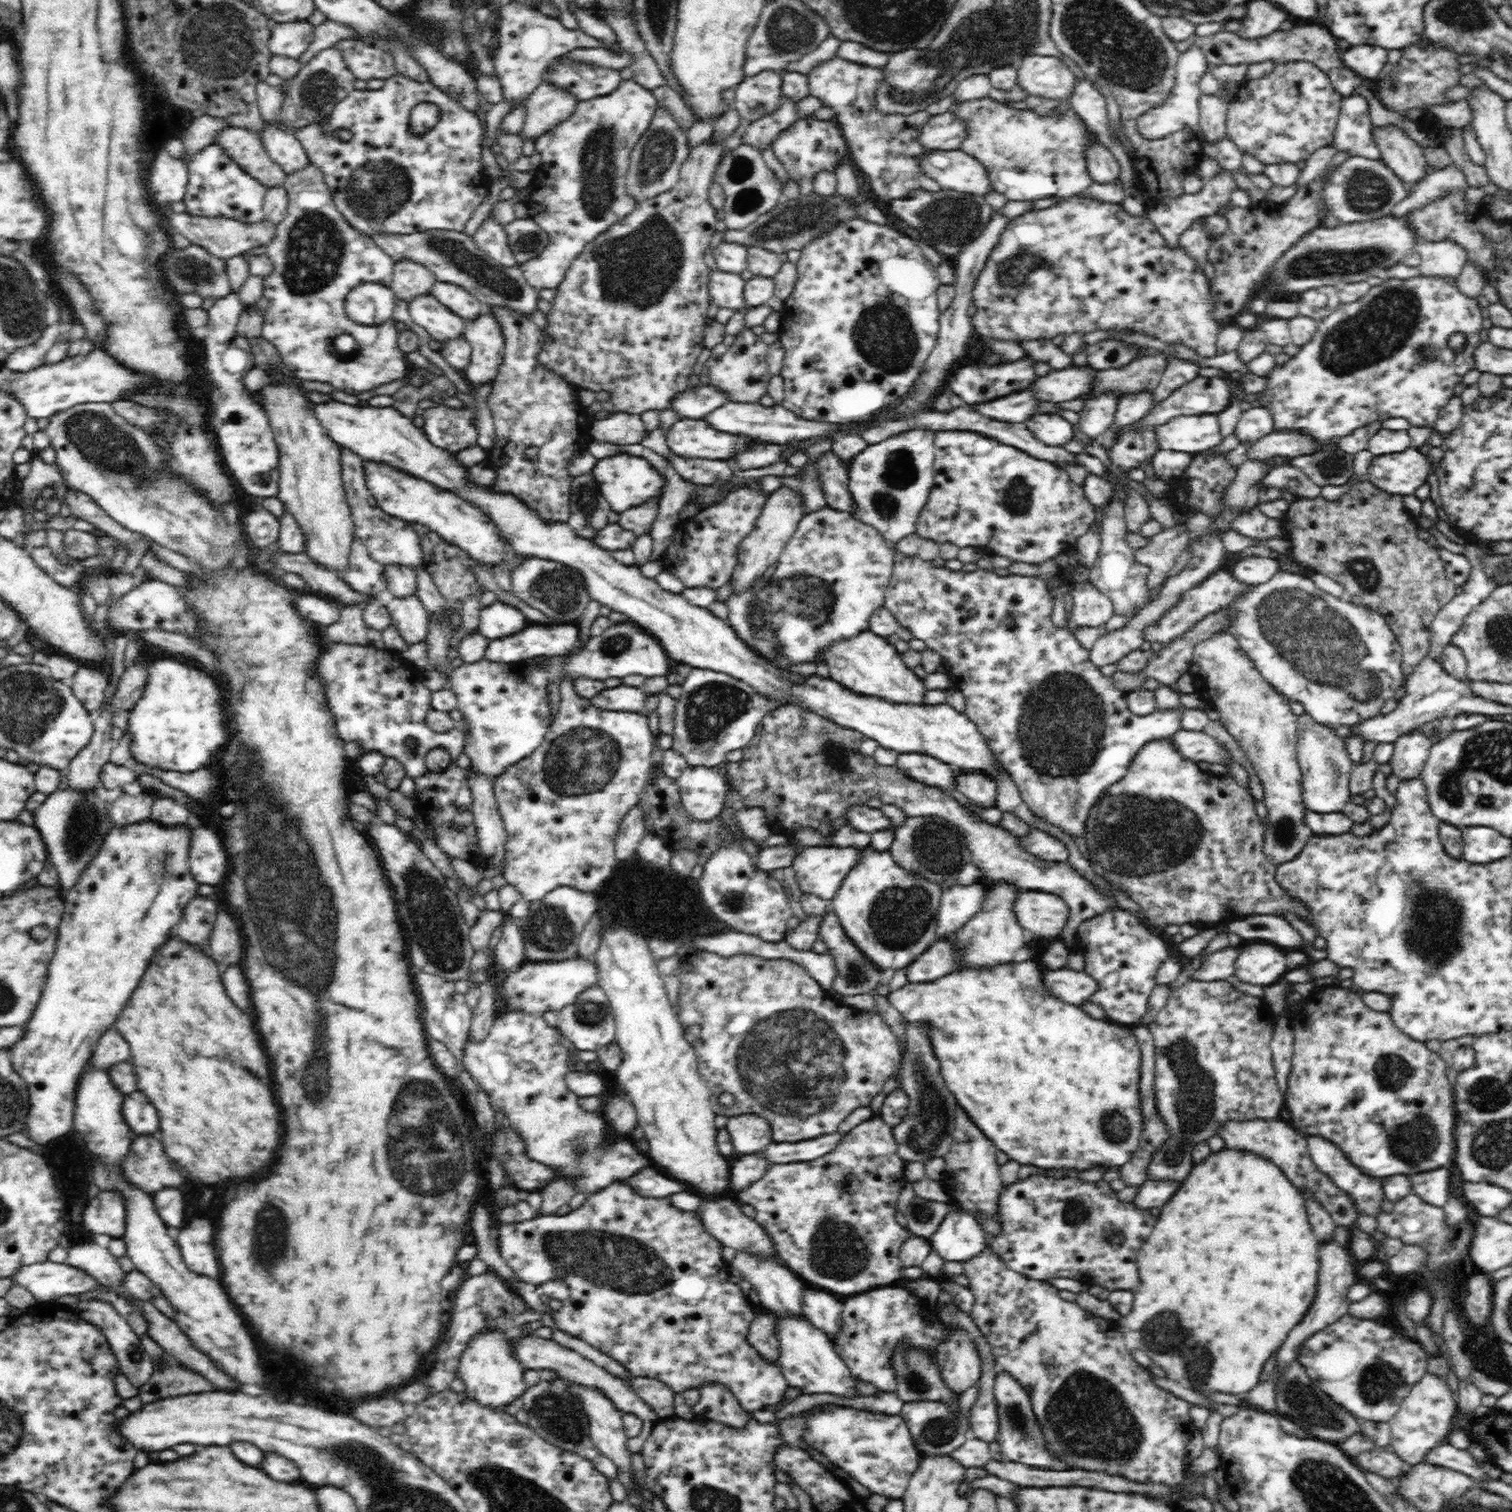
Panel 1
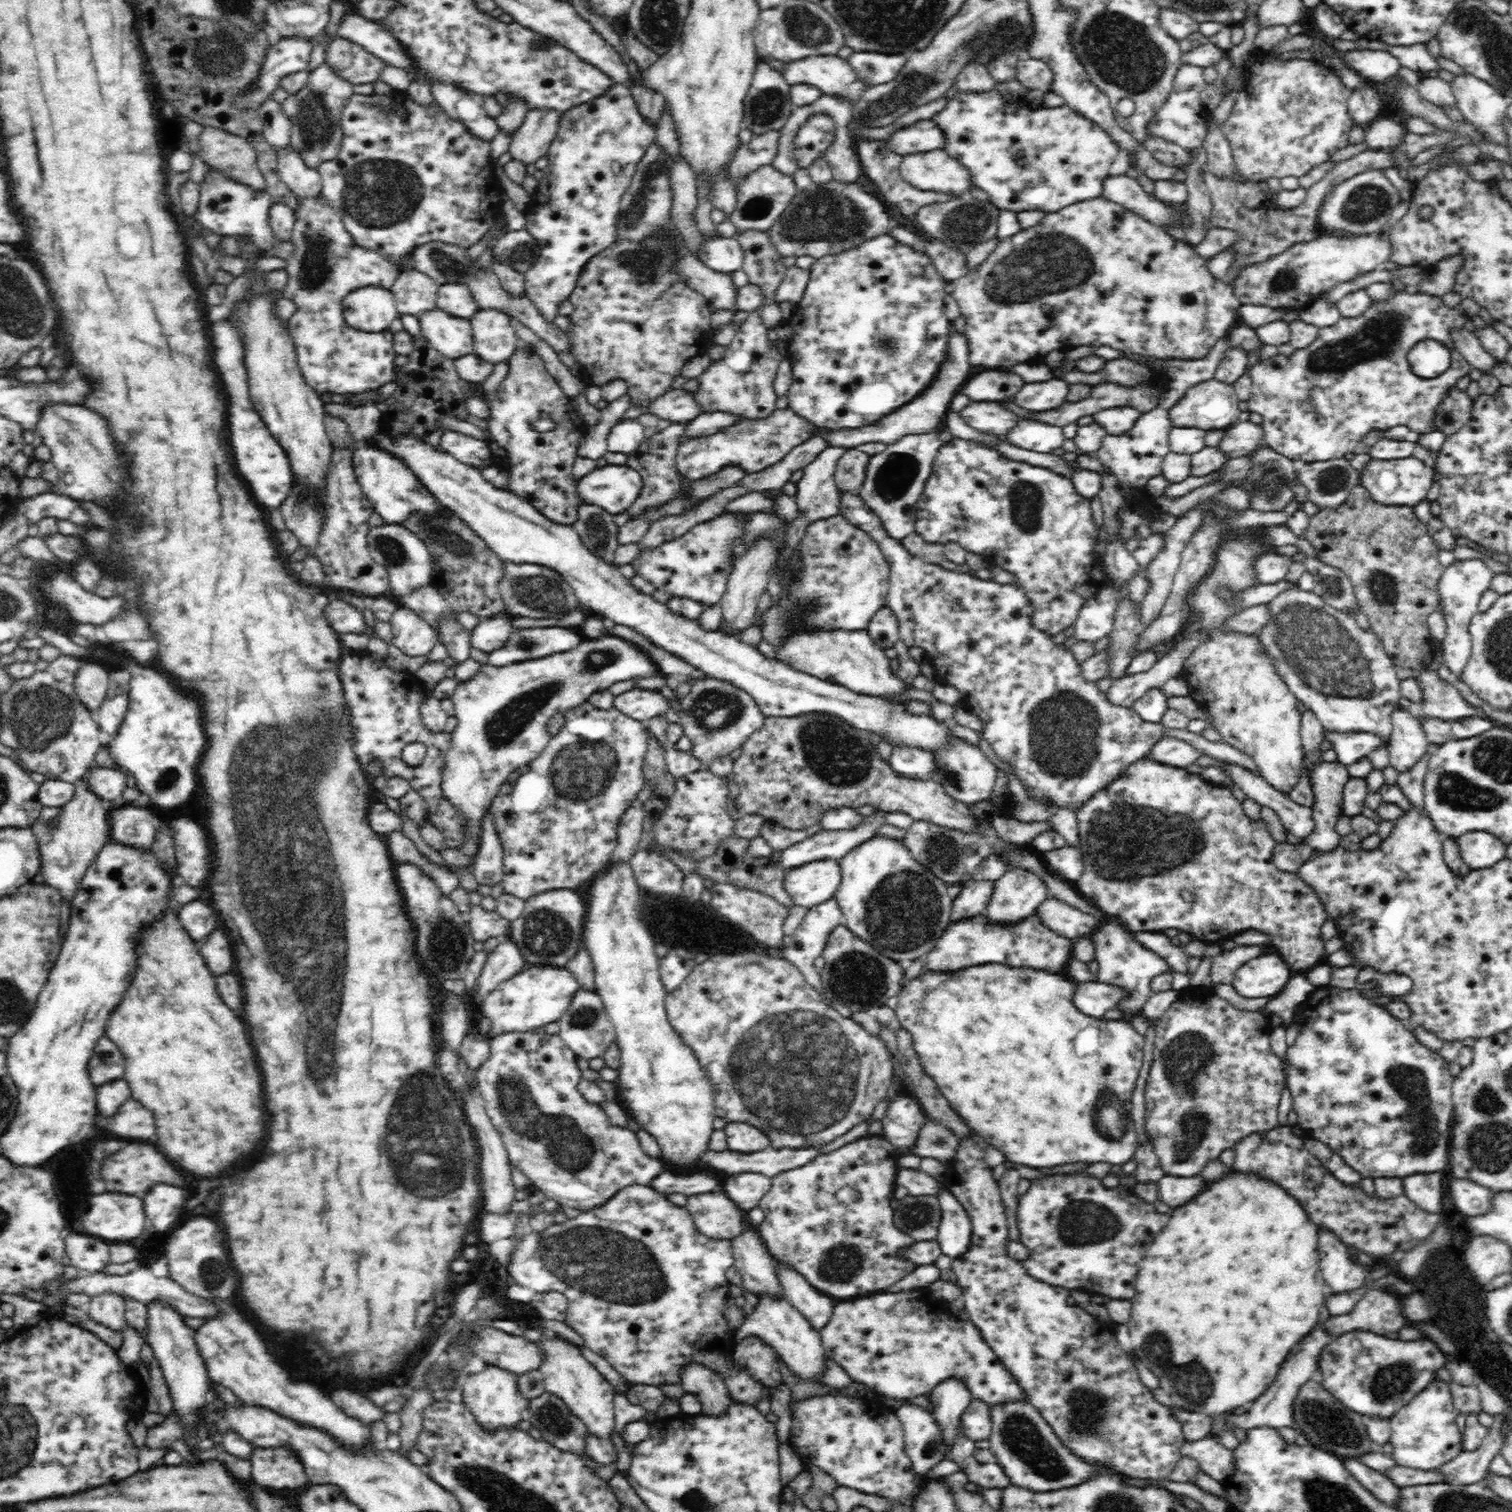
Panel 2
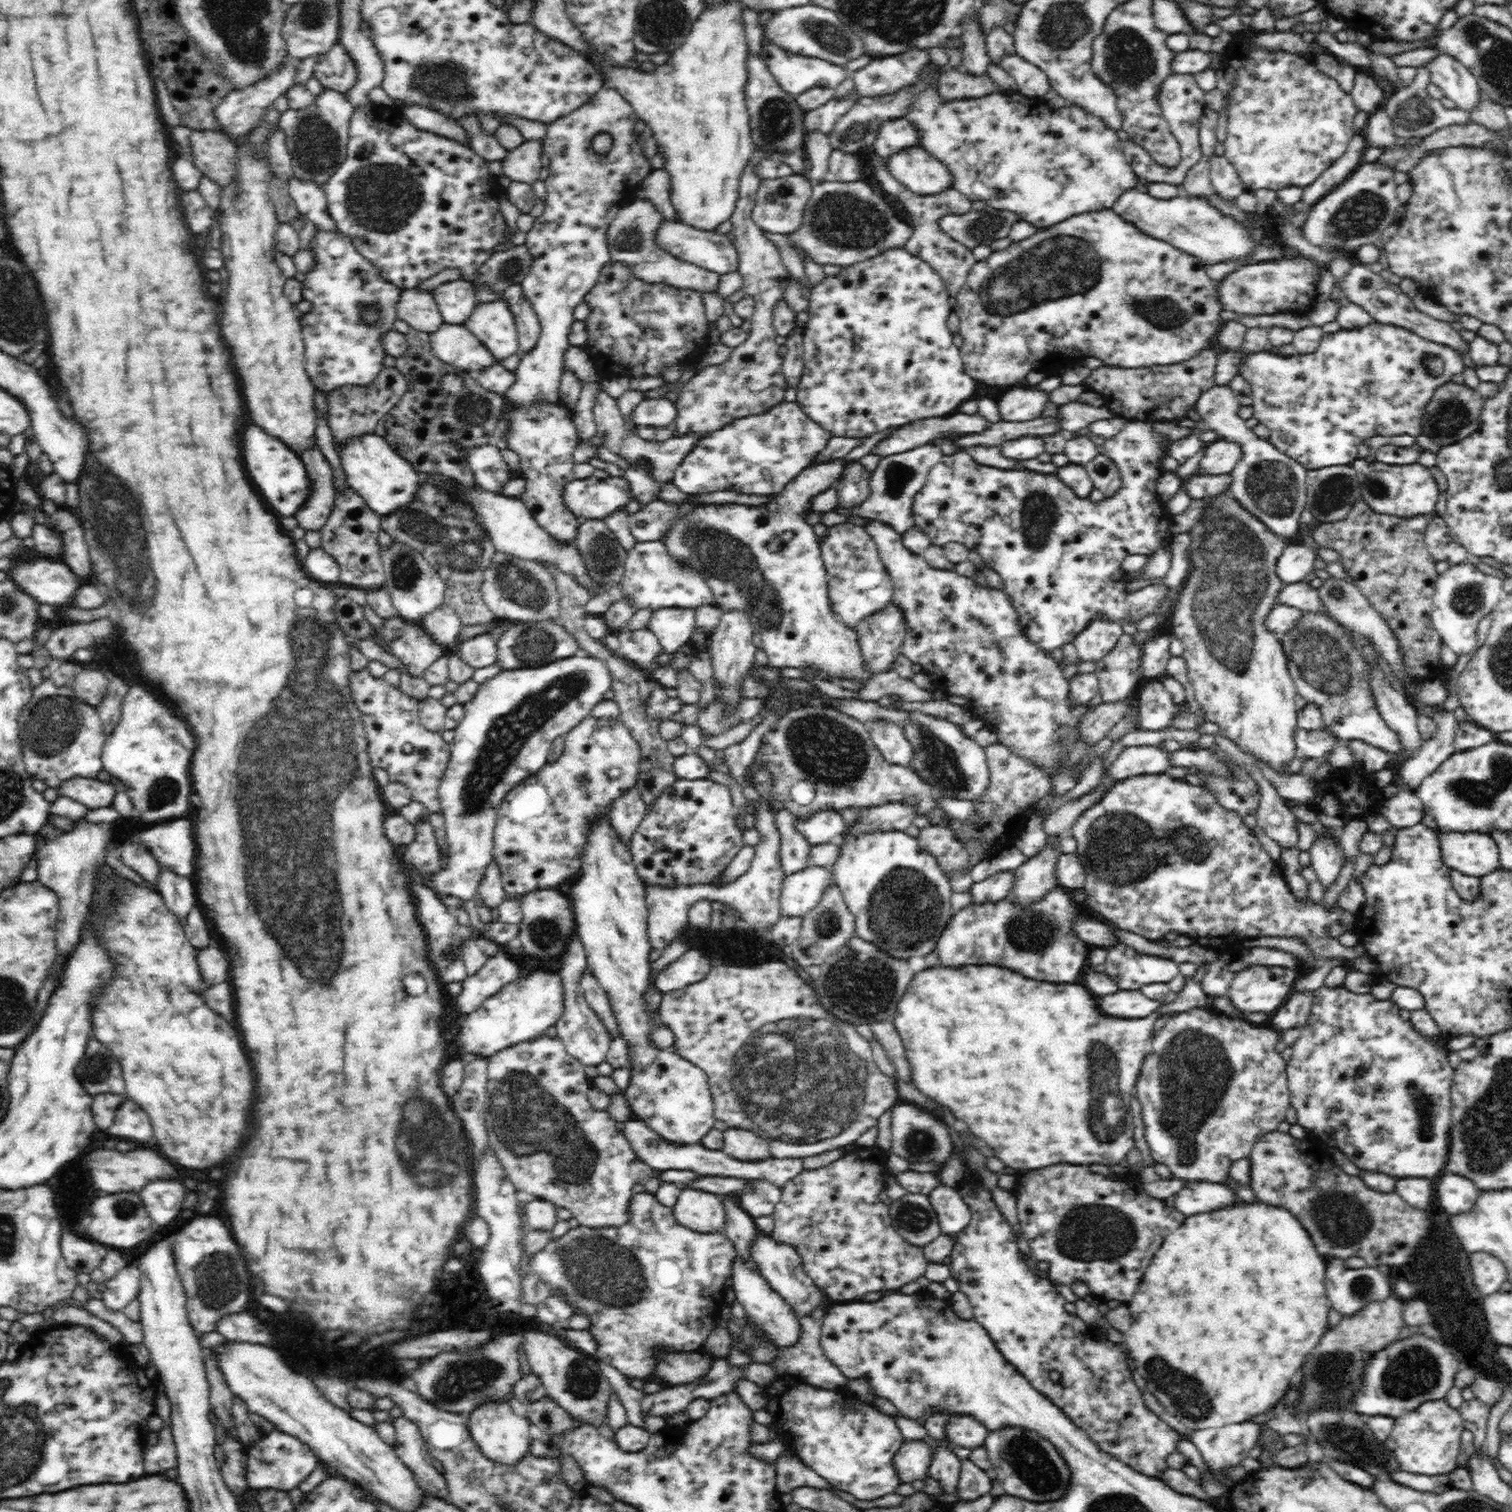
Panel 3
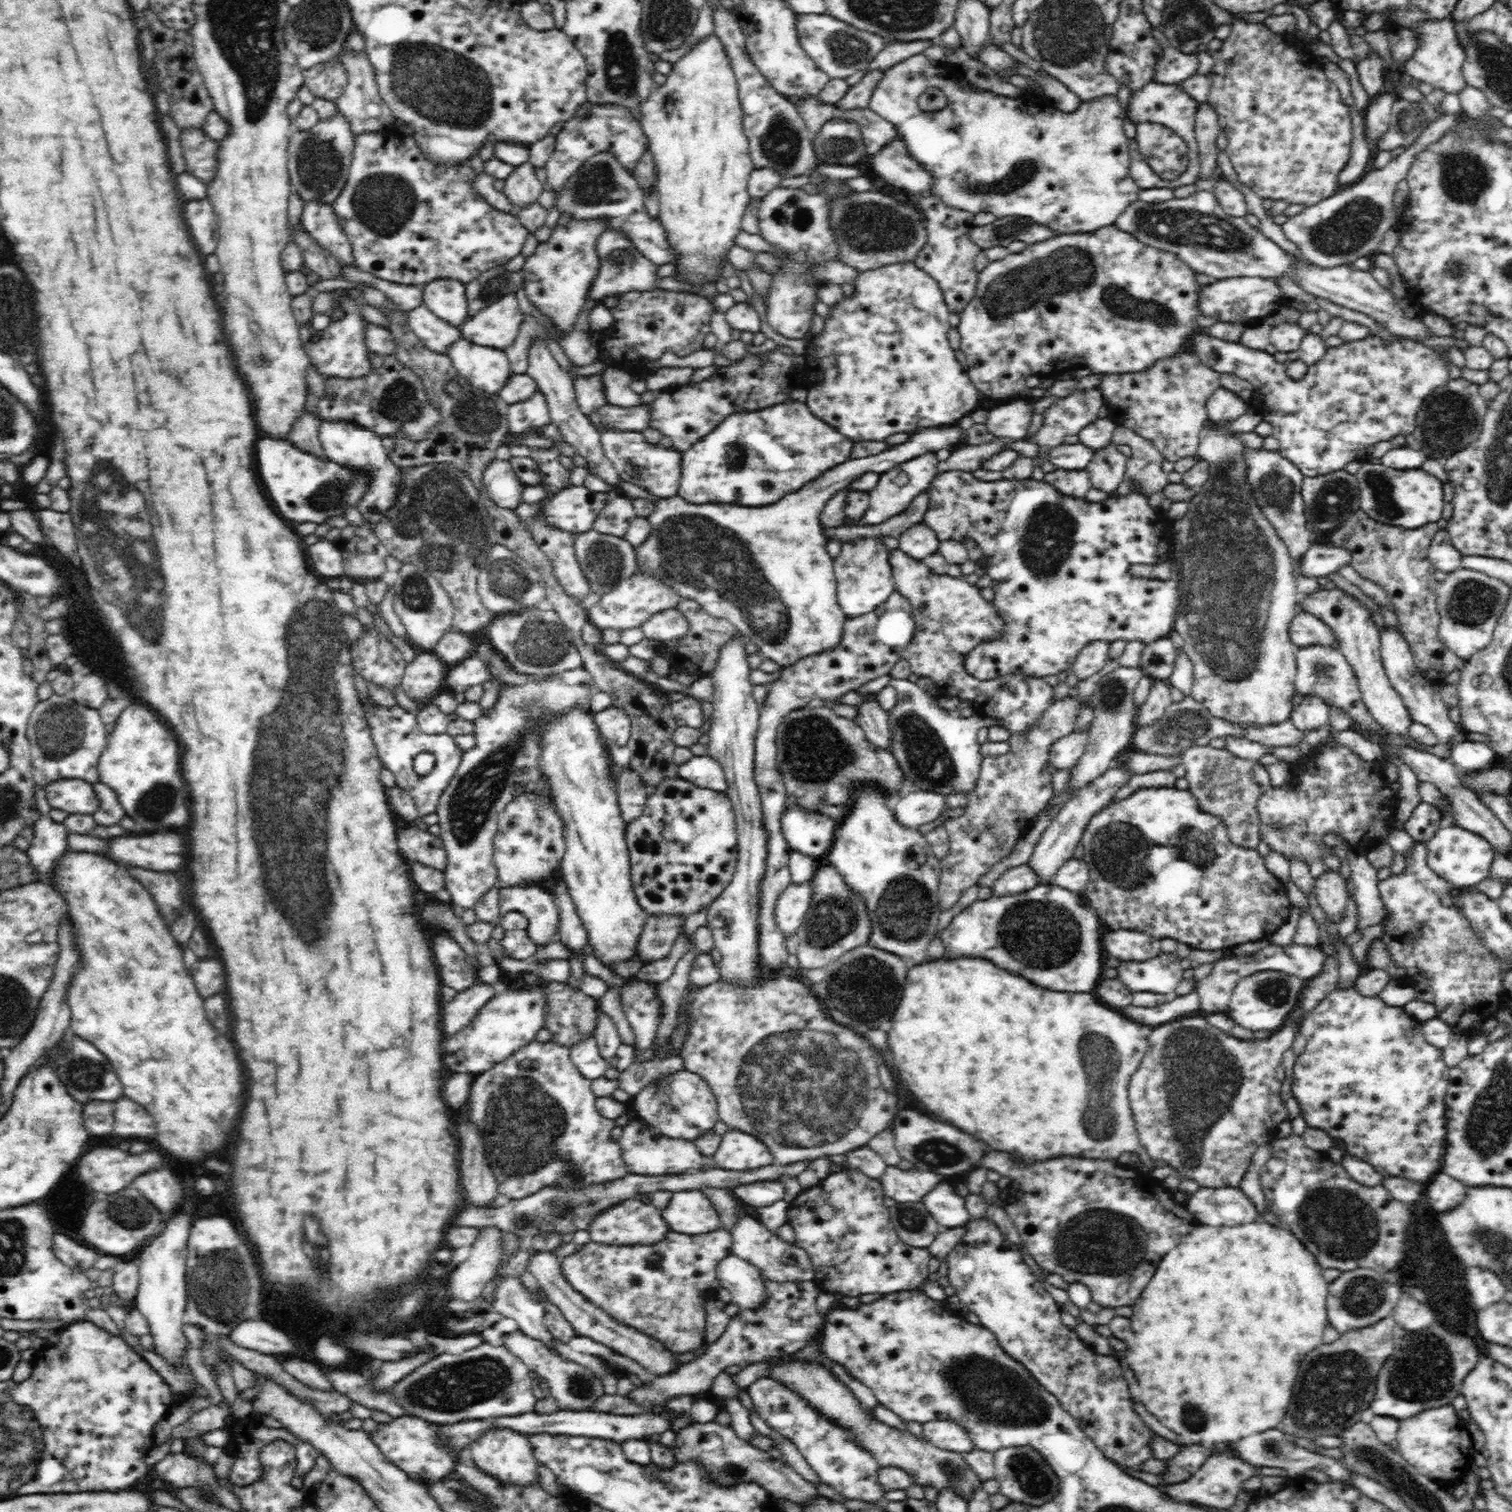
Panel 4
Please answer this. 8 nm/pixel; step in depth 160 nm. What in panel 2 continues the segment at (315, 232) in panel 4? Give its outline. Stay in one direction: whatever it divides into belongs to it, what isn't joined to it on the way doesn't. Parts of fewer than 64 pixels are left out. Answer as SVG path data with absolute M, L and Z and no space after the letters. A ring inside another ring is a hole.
M290 146L277 152L277 169L282 182L298 199L312 199L321 194L323 182L320 173L309 167Z

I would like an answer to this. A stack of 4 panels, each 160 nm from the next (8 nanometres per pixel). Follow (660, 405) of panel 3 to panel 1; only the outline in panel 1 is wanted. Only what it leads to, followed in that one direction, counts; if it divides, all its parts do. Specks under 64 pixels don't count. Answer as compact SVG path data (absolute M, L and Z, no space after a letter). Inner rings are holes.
M698 385L679 393L668 409L675 411L680 419L705 419L705 417L728 402L726 393L712 385Z

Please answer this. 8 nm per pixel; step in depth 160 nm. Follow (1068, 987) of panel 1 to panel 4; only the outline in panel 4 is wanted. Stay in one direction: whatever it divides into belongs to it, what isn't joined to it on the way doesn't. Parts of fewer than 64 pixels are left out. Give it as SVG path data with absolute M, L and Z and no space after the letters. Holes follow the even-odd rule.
M1194 990L1184 996L1172 996L1164 1004L1154 1008L1142 1008L1130 1004L1120 1009L1119 1012L1122 1012L1131 1021L1155 1028L1174 1022L1177 1019L1199 1016L1201 1014L1201 1002L1197 991Z

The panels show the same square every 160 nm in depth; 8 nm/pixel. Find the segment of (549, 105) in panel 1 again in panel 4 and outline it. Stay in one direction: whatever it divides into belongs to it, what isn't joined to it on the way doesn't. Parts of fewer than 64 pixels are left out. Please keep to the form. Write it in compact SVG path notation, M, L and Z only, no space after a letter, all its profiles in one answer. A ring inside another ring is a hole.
M521 163L513 167L512 174L500 184L506 199L514 206L518 214L523 208L538 202L540 194L546 189L534 173L535 166L531 163Z

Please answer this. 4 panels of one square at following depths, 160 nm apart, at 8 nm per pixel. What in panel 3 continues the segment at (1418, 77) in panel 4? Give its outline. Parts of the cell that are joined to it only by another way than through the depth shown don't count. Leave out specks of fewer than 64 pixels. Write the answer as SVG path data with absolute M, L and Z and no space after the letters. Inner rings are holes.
M1439 52L1420 67L1428 69L1430 83L1440 87L1458 108L1472 110L1482 100L1477 79L1456 58Z

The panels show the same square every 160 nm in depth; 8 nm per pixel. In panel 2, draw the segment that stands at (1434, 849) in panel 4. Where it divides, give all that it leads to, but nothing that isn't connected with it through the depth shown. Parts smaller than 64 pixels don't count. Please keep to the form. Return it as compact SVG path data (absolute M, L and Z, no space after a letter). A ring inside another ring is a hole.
M1473 831L1456 838L1460 857L1471 870L1494 866L1505 858L1507 843L1483 831Z

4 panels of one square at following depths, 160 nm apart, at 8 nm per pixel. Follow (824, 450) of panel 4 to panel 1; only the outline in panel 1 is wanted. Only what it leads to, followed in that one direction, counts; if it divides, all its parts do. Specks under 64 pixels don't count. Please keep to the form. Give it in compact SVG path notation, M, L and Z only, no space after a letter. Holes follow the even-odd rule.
M680 419L666 432L666 435L667 445L673 450L674 454L686 459L730 461L730 458L736 458L742 451L749 451L756 445L772 443L762 441L759 438L715 430L705 419Z

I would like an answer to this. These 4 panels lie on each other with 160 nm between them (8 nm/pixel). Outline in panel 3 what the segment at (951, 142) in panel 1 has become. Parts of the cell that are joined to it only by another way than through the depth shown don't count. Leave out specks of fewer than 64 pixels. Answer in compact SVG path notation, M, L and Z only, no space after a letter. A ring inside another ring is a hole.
M906 118L890 119L882 122L876 130L872 144L873 152L886 160L900 150L915 148L922 141L918 128Z

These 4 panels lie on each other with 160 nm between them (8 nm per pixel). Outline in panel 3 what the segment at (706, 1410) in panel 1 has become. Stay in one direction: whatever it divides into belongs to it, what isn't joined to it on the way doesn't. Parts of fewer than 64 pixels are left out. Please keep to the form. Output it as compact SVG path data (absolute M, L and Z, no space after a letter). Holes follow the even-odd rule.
M697 1351L668 1352L655 1365L655 1376L673 1386L686 1385L703 1378L710 1369L710 1356Z

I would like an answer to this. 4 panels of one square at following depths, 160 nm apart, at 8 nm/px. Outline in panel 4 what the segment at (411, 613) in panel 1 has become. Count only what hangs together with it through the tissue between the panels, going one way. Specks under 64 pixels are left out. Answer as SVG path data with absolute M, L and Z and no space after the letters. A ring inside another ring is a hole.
M422 652L412 664L405 666L401 688L406 696L418 704L430 703L434 696L445 690L447 673L443 659L438 660L430 652Z

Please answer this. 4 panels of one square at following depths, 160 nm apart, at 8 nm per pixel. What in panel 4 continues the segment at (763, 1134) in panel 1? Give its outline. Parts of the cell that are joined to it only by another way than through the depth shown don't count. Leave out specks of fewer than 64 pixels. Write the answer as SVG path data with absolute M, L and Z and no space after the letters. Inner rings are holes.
M734 1130L721 1136L720 1146L712 1157L715 1158L716 1167L729 1171L744 1172L775 1164L770 1148L757 1136Z

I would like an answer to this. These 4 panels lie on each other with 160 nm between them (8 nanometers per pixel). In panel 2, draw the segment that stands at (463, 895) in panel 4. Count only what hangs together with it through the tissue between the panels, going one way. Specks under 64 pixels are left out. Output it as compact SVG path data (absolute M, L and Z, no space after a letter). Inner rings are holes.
M608 634L600 635L597 639L582 640L578 648L568 652L551 654L545 657L539 656L534 660L527 660L513 665L497 667L490 664L480 667L471 679L458 683L454 695L451 697L455 706L455 717L457 726L451 732L451 746L447 753L447 759L443 769L443 781L441 790L443 796L451 802L452 806L463 815L466 820L465 840L457 849L460 855L468 859L468 864L459 866L452 870L444 865L438 865L427 859L414 845L414 842L404 836L403 832L392 832L384 835L387 841L389 853L396 862L410 862L418 866L432 881L438 885L438 889L445 896L460 886L460 875L462 871L472 872L475 856L481 845L482 822L490 813L491 804L499 794L500 788L509 780L509 777L522 766L528 766L547 747L551 736L546 731L548 720L555 714L564 716L573 707L580 706L589 700L590 695L600 691L606 691L615 682L630 680L636 676L659 676L658 668L650 661L650 657L640 651L638 647L626 642L616 636Z

